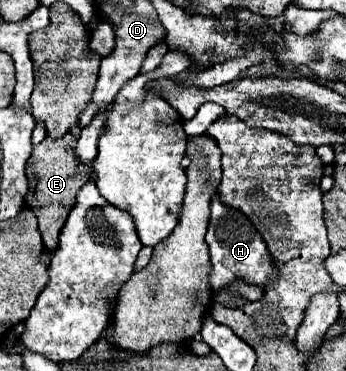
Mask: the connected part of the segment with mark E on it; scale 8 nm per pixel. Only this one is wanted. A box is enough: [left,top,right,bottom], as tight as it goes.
[27,133,93,249]

